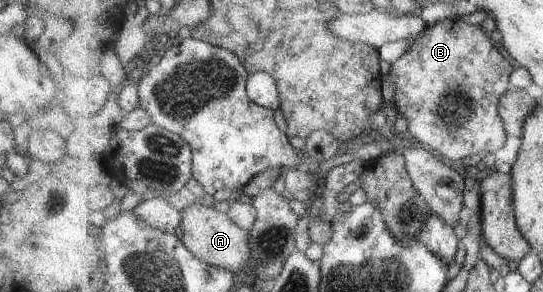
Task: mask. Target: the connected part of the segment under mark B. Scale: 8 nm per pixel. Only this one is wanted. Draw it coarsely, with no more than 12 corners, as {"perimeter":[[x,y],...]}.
{"perimeter":[[482,24],[428,26],[389,70],[409,137],[494,153],[512,66]]}

